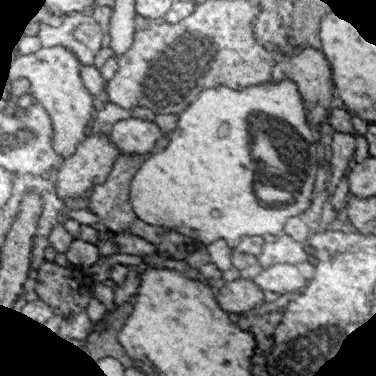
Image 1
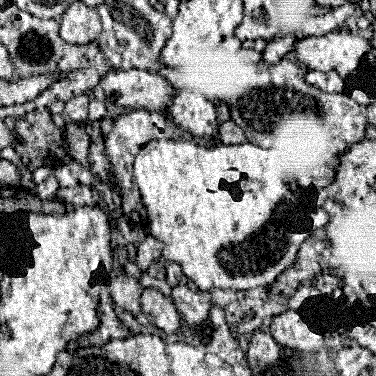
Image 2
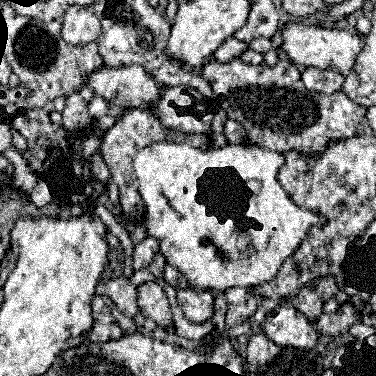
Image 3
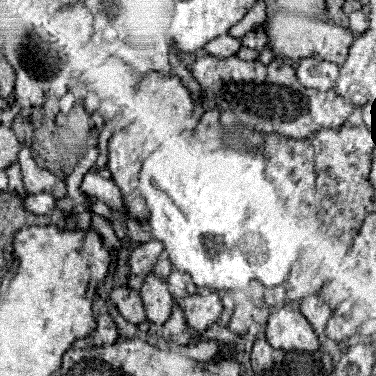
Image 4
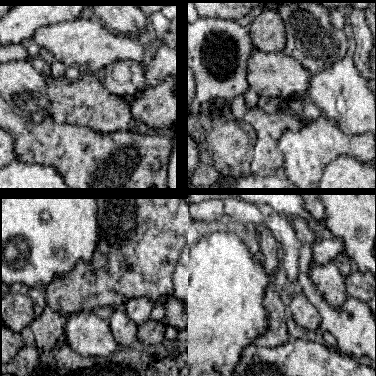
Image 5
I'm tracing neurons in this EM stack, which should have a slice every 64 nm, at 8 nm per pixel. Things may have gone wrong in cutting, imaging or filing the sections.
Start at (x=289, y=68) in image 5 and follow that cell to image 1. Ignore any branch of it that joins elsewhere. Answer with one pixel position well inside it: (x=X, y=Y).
(x=91, y=164)

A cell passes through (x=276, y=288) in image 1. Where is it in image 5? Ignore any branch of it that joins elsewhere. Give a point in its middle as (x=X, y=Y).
(x=331, y=285)

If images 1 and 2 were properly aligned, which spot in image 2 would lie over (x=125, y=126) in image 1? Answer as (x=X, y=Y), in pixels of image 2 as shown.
(x=204, y=101)

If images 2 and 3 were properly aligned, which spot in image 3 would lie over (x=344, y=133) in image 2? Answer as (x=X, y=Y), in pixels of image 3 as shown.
(x=344, y=133)

